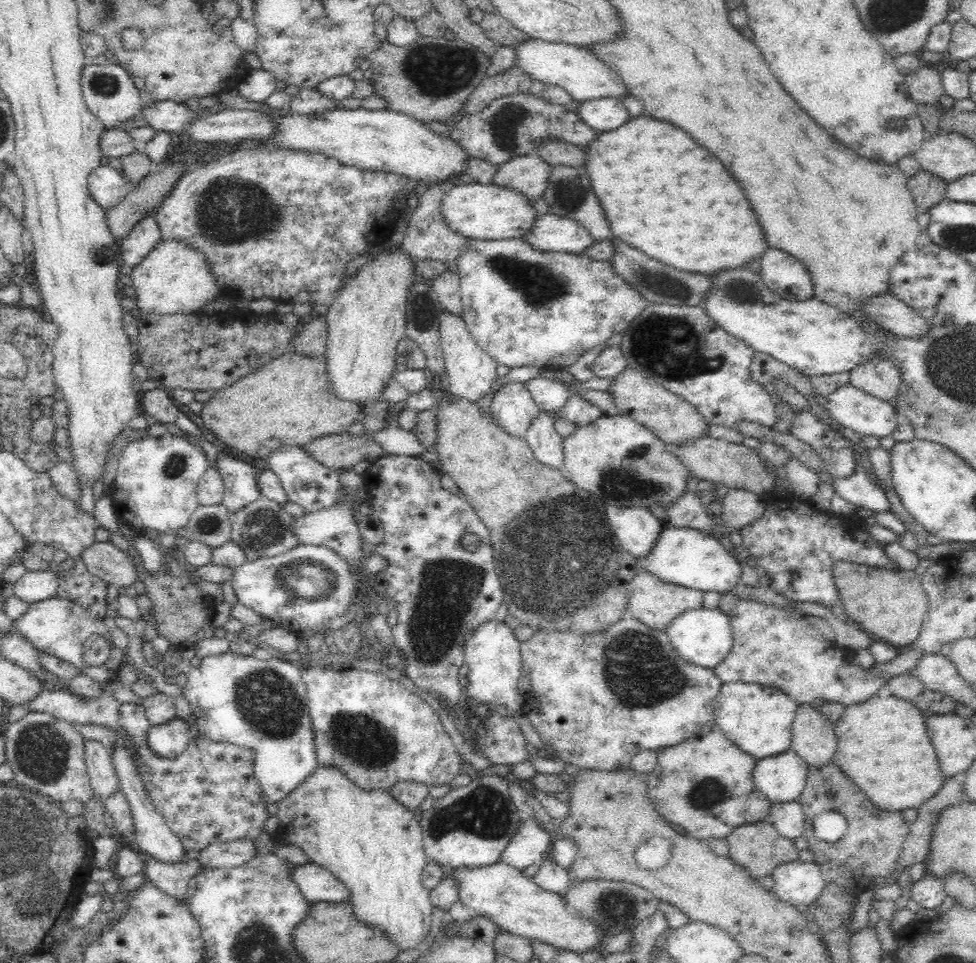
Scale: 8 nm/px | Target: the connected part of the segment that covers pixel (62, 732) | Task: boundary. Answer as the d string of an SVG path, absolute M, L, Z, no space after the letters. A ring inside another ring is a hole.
M29 712L17 722L5 722L2 734L5 738L4 760L10 766L14 778L12 782L26 786L50 797L58 805L63 806L69 800L78 800L84 808L95 799L94 789L91 787L87 766L84 758L84 740L76 729L76 725L45 712Z

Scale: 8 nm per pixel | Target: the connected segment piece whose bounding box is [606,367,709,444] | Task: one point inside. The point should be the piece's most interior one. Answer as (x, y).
(672, 419)

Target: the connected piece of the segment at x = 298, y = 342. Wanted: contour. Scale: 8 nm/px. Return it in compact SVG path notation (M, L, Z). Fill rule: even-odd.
M317 317L306 323L302 331L294 337L293 350L309 357L318 357L326 350L327 339L326 317Z

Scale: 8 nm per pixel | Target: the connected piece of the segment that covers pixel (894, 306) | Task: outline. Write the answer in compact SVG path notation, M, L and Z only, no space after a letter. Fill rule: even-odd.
M893 293L867 298L863 312L881 328L902 338L920 338L929 335L931 329L923 316Z

